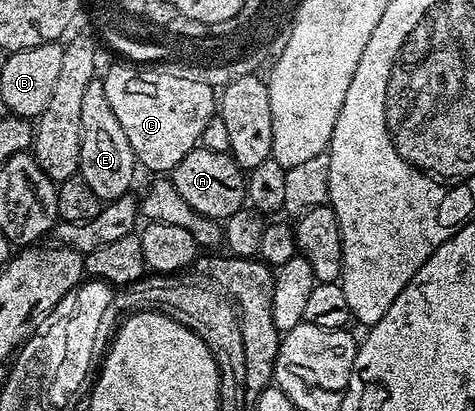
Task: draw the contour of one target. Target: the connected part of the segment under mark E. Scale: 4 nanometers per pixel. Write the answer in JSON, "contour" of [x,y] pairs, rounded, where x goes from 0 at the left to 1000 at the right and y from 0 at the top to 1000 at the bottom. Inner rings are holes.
{"contour":[[[202,192],[187,202],[171,258],[171,397],[164,428],[175,431],[179,445],[187,445],[187,455],[196,455],[200,472],[223,494],[278,467],[284,411],[288,394],[280,358],[272,358],[263,316],[255,311],[255,299],[246,299],[246,280],[238,280],[238,258],[221,231],[215,195]]]}

